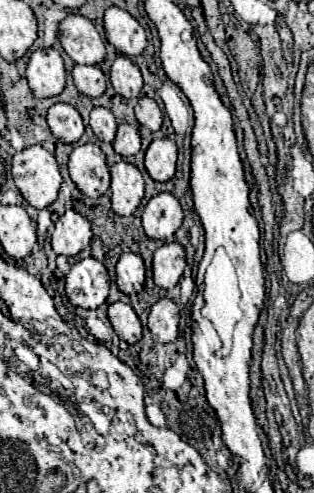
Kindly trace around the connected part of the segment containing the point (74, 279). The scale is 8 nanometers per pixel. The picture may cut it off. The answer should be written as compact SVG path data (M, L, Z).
M93 257L77 261L65 277L65 291L73 305L97 309L109 295L109 273L103 263Z

